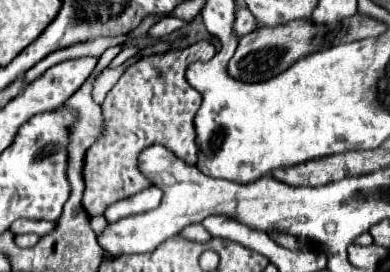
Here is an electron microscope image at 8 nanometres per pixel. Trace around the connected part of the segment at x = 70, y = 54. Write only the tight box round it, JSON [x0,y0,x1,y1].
[25,35,131,81]

